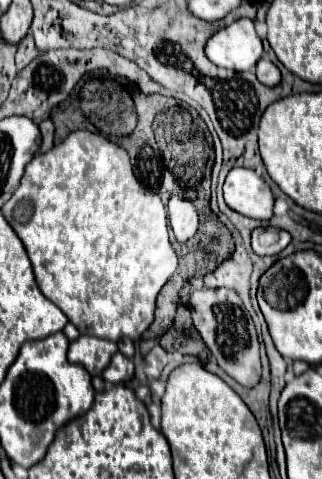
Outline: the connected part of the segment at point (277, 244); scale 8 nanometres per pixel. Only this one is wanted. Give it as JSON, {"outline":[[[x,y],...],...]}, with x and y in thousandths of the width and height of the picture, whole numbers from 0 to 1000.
{"outline":[[[798,474],[780,486],[780,516],[798,532],[823,537],[823,532],[860,532],[873,528],[904,503],[904,491],[885,478],[866,474]]]}

